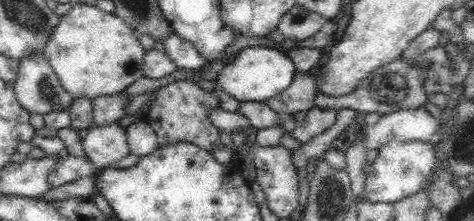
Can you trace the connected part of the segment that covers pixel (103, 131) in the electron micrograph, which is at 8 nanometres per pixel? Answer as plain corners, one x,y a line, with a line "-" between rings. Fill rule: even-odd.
118,122
89,127
89,133
82,139
82,147
86,159
96,170
102,170
130,154
126,128

